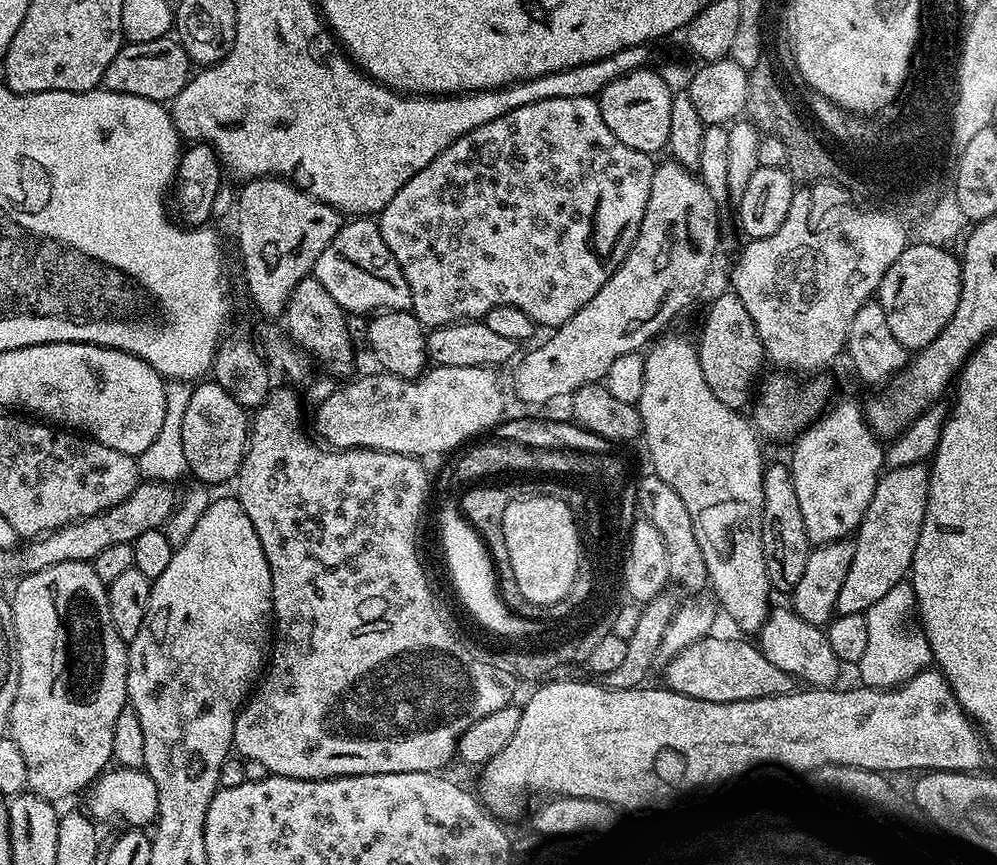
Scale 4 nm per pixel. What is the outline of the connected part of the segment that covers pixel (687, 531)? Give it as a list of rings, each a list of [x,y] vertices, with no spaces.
[[[647,474],[640,480],[636,488],[636,500],[640,503],[643,515],[662,534],[666,542],[666,554],[670,558],[672,567],[671,579],[681,580],[688,588],[700,588],[707,585],[708,571],[706,562],[702,558],[702,550],[698,546],[698,538],[694,536],[694,522],[690,518],[682,498],[678,498],[678,490],[670,486],[670,482],[662,482],[655,474]]]

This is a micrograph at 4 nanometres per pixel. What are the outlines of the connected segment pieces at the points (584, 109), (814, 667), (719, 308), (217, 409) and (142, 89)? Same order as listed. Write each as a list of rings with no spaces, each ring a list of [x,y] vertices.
[[[546,98],[546,102],[530,102],[530,106],[518,106],[518,110],[510,110],[510,114],[502,114],[502,118],[494,118],[494,122],[486,122],[486,126],[478,126],[478,130],[470,130],[458,142],[446,146],[426,170],[418,170],[394,198],[378,214],[378,223],[382,242],[394,254],[398,266],[402,266],[402,274],[406,274],[406,286],[410,286],[412,299],[411,311],[424,325],[425,329],[440,328],[444,324],[456,324],[459,320],[478,320],[484,317],[494,306],[518,306],[538,326],[544,324],[548,330],[555,330],[569,318],[614,274],[616,267],[624,261],[630,246],[638,238],[642,226],[642,214],[646,214],[646,202],[650,198],[650,182],[654,178],[656,164],[653,157],[642,150],[634,150],[634,146],[626,146],[626,142],[618,142],[610,126],[602,118],[599,99],[586,98]]]
[[[773,607],[760,628],[758,640],[760,652],[766,654],[770,662],[790,676],[805,680],[805,685],[832,686],[839,681],[836,679],[840,676],[842,662],[838,654],[834,654],[834,646],[830,646],[827,631],[821,625],[806,622],[806,618],[799,616],[791,607]]]
[[[725,290],[707,308],[698,339],[697,356],[706,384],[723,405],[737,410],[743,409],[747,402],[749,405],[752,398],[750,390],[755,389],[756,376],[762,362],[765,363],[766,353],[754,320],[736,292]]]
[[[215,380],[199,383],[192,391],[182,420],[182,448],[189,473],[206,486],[220,484],[235,477],[247,451],[250,418],[234,397]]]
[[[165,38],[154,42],[125,43],[114,54],[114,62],[106,66],[103,87],[110,92],[121,92],[147,100],[170,102],[190,79],[190,61],[186,50],[175,38]]]

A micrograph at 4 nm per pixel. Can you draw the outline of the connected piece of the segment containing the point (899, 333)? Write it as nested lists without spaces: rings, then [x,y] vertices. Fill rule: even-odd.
[[[909,243],[907,248],[894,258],[894,266],[886,270],[878,289],[882,310],[886,310],[886,322],[894,338],[909,350],[930,346],[934,338],[944,332],[945,326],[958,310],[958,298],[962,294],[960,260],[947,247]]]

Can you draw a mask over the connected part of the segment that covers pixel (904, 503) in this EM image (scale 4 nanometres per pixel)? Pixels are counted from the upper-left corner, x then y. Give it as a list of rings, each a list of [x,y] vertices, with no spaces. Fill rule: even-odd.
[[[924,462],[901,468],[888,468],[881,475],[879,482],[876,483],[874,498],[870,498],[870,506],[866,506],[866,514],[854,536],[856,545],[854,562],[850,562],[850,574],[846,574],[846,582],[842,582],[842,590],[838,592],[837,613],[866,614],[870,606],[880,601],[893,586],[905,583],[912,566],[914,550],[918,546],[918,534],[922,534],[922,522],[926,518],[929,475],[929,465]]]

